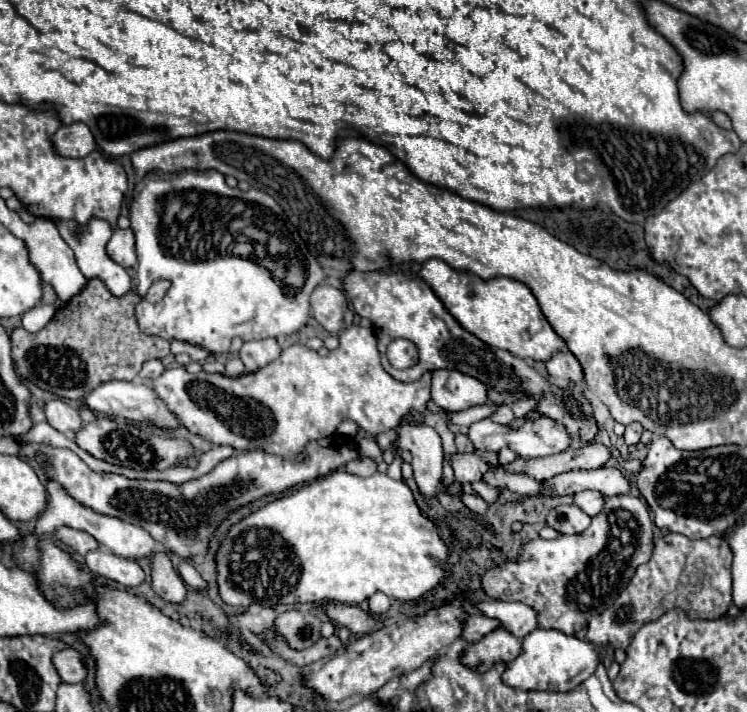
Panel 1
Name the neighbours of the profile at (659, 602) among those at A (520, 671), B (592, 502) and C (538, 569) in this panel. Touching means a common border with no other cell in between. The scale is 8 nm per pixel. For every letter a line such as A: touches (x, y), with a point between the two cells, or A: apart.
A: touches (591, 642)
B: apart
C: touches (624, 587)

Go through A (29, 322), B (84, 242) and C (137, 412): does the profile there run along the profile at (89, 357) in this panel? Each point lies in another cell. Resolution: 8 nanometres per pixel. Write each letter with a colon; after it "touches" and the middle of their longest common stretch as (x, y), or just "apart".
A: touches (41, 328)
B: touches (108, 288)
C: touches (105, 382)

